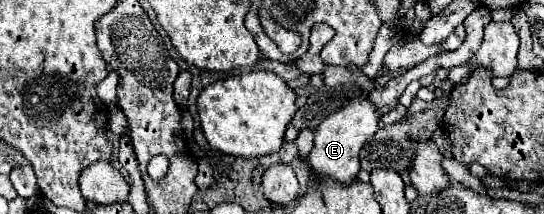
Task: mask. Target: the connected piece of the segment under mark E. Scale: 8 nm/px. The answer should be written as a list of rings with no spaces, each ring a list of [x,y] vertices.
[[[352,91],[348,97],[350,97],[350,101],[346,103],[346,107],[338,109],[336,113],[328,115],[322,121],[322,125],[314,133],[316,135],[314,149],[308,155],[314,175],[318,175],[318,177],[326,175],[330,179],[336,179],[336,183],[342,183],[342,185],[352,183],[356,179],[356,175],[360,171],[360,161],[358,161],[360,149],[366,143],[366,139],[378,131],[378,121],[380,121],[376,107],[370,101],[366,101],[364,97],[360,97],[358,91]]]

